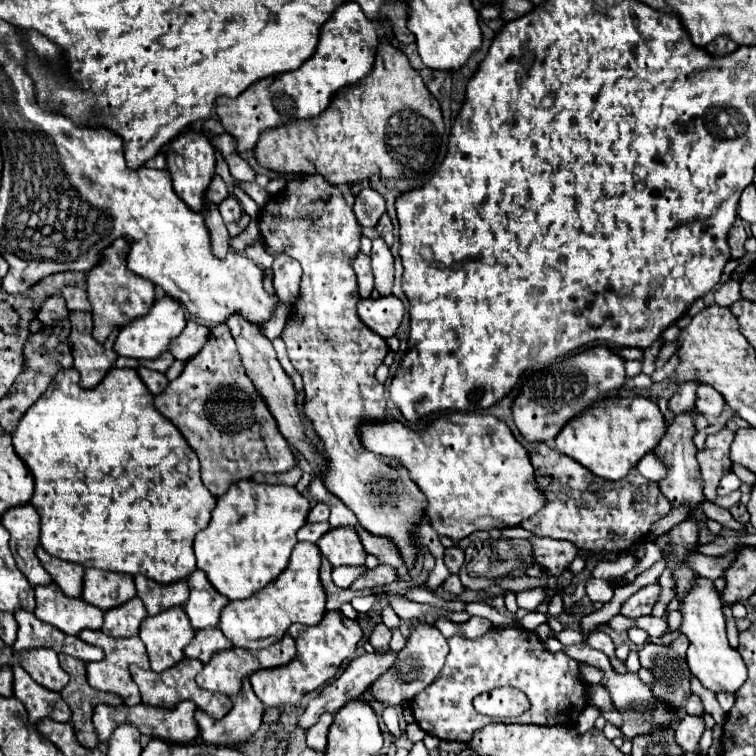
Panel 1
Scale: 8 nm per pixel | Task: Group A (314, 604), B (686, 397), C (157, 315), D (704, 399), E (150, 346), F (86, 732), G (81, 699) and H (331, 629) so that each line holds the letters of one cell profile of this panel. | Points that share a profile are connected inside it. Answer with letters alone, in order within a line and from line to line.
A
B
C E
D
F G
H

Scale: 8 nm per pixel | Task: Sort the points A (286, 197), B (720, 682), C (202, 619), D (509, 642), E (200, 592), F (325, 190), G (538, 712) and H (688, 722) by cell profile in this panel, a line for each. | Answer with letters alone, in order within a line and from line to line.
A F
B
C E
D G
H

